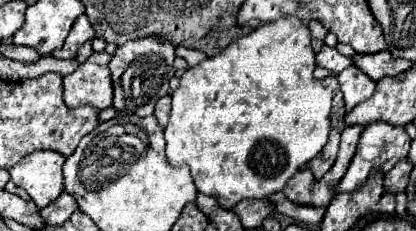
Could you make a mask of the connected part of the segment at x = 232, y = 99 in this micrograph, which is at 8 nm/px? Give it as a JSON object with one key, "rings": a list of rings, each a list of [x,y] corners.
{"rings":[[[298,17],[264,23],[236,43],[230,43],[216,57],[186,69],[178,89],[172,93],[170,123],[164,129],[168,161],[172,167],[188,165],[196,189],[216,197],[226,209],[232,209],[242,199],[260,199],[282,191],[288,179],[314,159],[328,141],[334,93],[314,79],[314,69],[310,31]]]}

